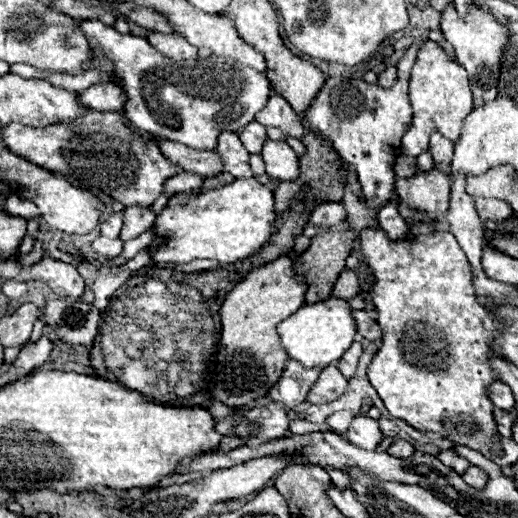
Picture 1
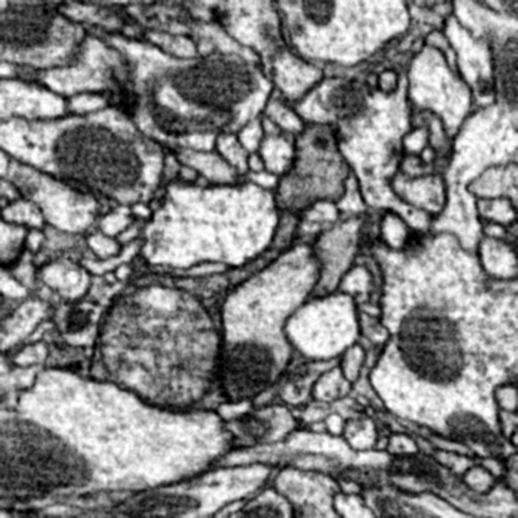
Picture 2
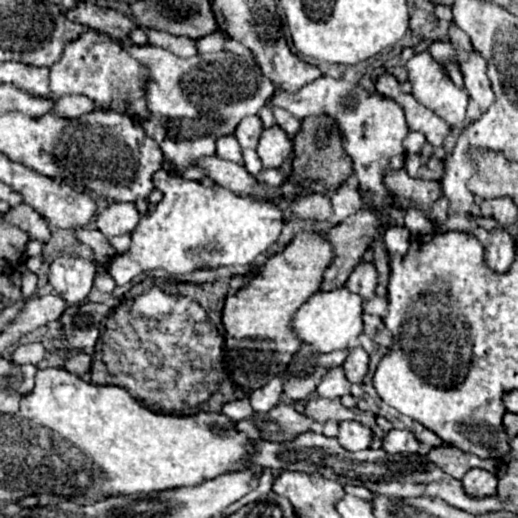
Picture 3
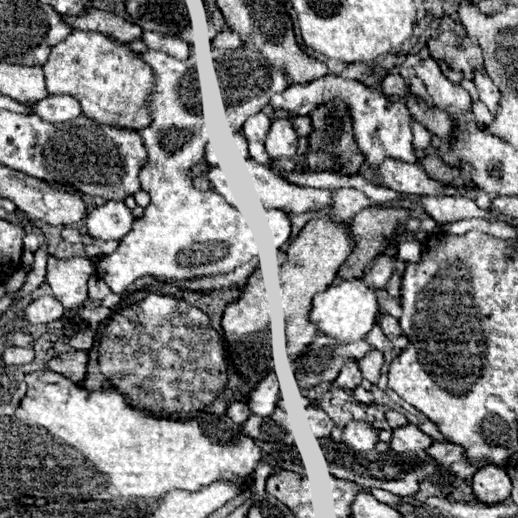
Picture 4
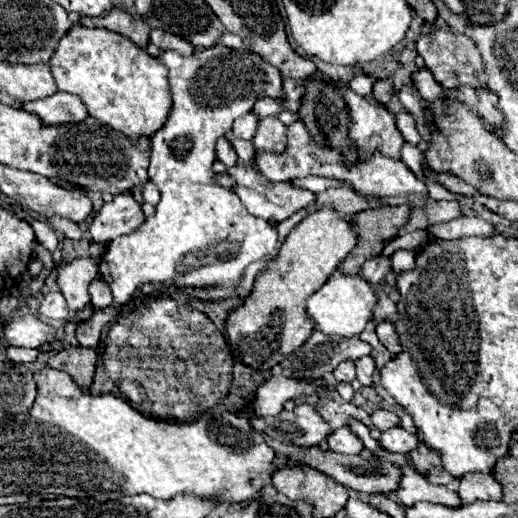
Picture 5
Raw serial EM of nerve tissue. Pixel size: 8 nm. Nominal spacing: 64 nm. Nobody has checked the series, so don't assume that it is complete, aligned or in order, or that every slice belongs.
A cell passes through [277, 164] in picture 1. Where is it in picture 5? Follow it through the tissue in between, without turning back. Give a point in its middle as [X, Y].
[271, 134]

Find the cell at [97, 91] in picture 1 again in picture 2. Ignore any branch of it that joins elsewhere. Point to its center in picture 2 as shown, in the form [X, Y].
[83, 104]

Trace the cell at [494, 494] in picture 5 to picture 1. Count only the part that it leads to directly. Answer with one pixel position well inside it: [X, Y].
[476, 478]

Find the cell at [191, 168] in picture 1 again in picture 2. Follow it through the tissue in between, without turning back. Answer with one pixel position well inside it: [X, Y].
[211, 166]

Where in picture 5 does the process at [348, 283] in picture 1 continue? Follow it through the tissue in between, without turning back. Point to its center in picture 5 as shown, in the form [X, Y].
[375, 271]

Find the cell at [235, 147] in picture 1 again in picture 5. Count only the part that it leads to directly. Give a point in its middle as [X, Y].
[226, 154]

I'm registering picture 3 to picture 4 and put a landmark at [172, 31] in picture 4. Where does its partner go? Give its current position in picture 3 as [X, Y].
[178, 30]

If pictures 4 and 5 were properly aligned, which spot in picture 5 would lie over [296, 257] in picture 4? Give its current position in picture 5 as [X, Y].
[288, 259]

